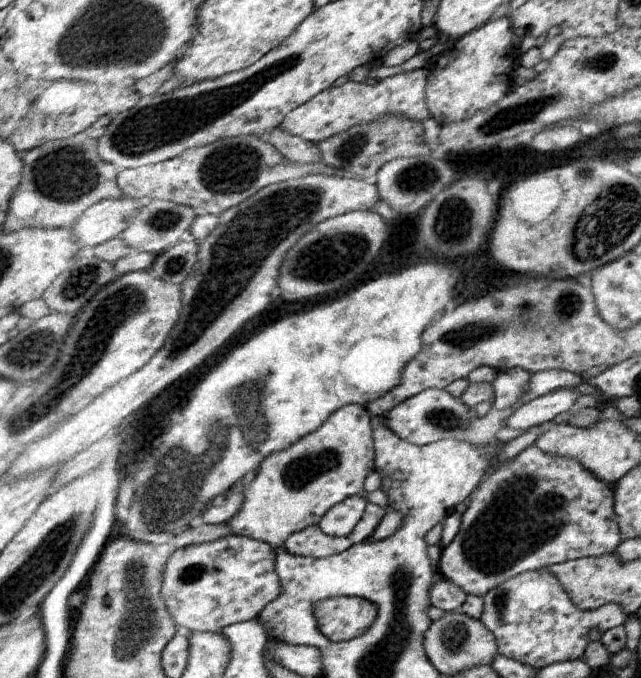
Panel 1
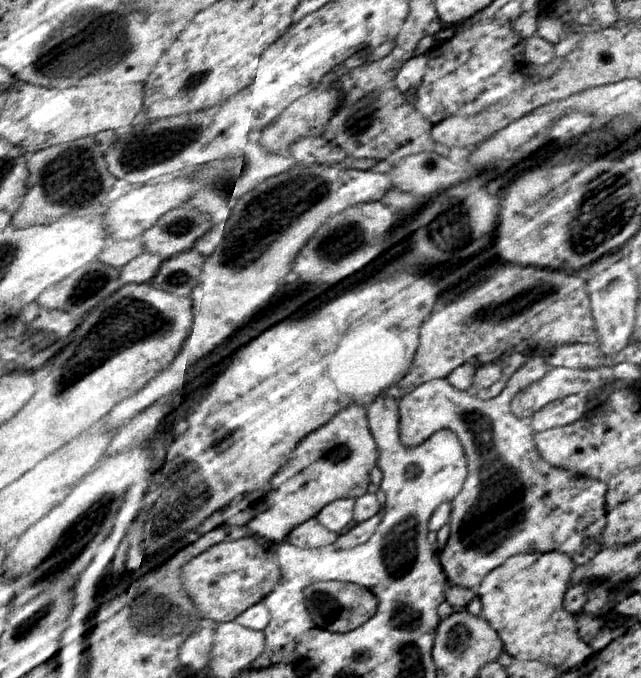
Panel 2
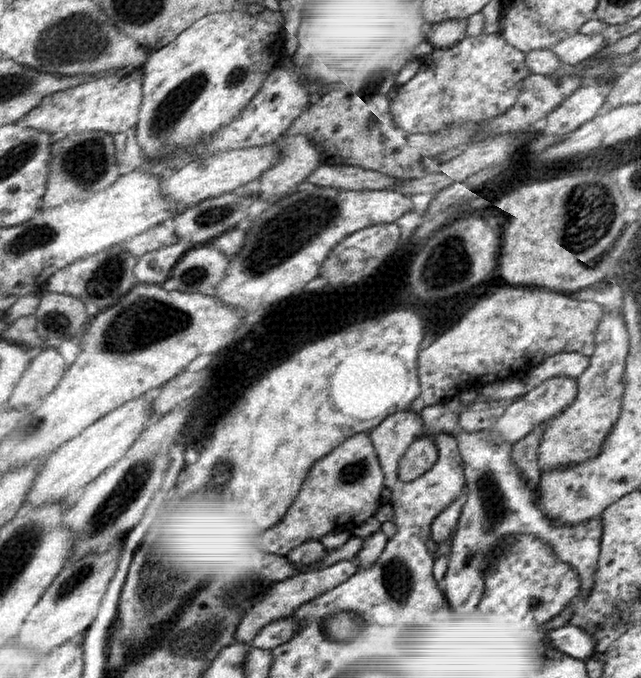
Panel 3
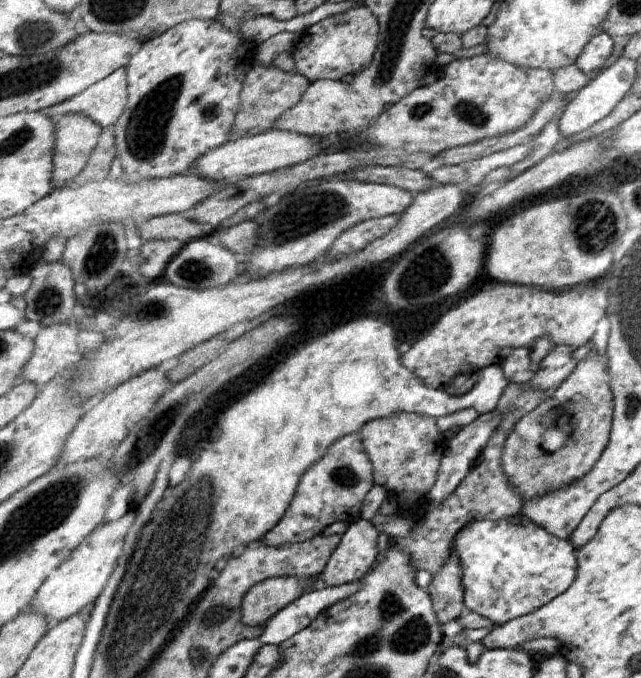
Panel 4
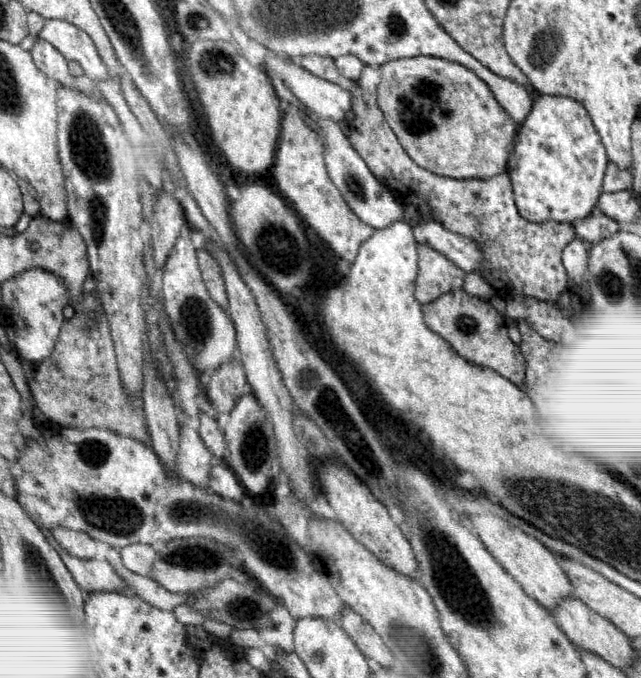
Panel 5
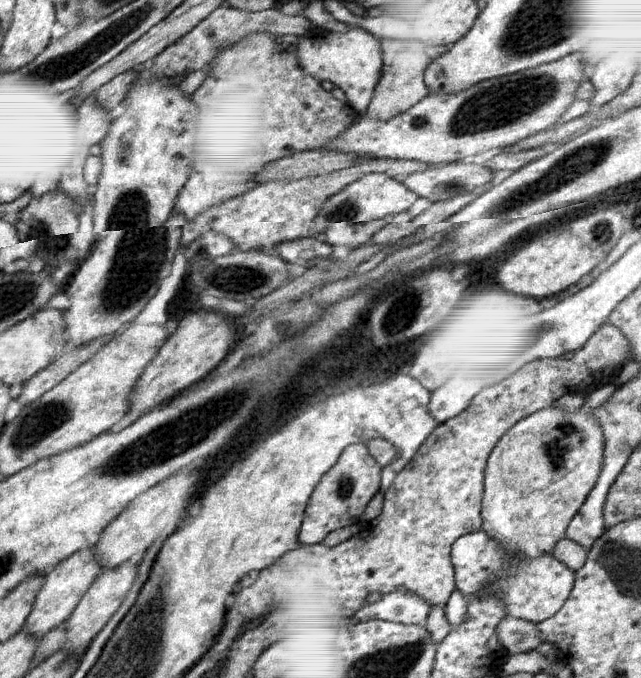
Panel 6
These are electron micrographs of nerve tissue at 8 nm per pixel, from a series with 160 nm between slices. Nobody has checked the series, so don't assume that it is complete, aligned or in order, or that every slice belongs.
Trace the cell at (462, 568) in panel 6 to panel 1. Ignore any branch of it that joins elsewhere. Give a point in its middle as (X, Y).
(536, 623)

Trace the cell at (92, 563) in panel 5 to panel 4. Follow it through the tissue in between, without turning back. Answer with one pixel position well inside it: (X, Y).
(78, 135)

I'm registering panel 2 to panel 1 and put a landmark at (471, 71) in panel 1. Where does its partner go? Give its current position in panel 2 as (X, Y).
(473, 60)

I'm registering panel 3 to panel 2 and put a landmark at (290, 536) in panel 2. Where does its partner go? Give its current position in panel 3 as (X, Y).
(297, 555)

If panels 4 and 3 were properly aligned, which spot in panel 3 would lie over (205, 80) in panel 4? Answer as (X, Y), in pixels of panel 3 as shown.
(214, 88)

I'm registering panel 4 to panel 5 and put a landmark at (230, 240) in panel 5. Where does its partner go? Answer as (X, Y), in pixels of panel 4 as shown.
(417, 246)

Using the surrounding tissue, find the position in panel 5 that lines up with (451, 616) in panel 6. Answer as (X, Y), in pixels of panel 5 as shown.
(602, 225)

